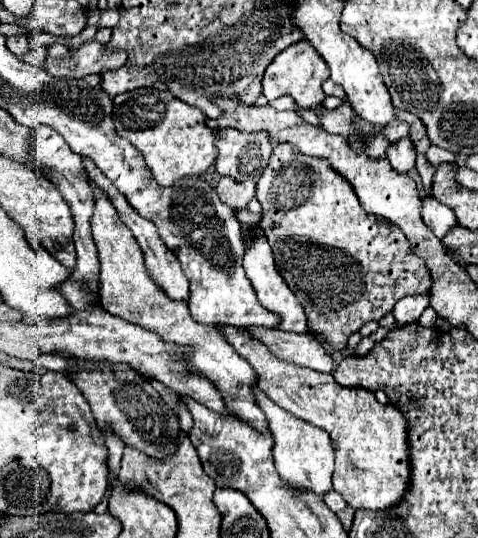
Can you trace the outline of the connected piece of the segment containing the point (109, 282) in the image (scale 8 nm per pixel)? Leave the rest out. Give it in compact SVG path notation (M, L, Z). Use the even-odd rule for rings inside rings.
M94 188L94 198L96 198L96 208L90 224L92 224L92 236L100 256L102 308L112 316L124 318L126 322L134 322L144 330L150 330L160 338L166 338L166 342L192 348L192 356L188 360L190 372L210 378L214 388L222 394L228 412L232 412L242 422L254 426L254 430L268 432L270 428L266 416L262 414L262 408L254 398L254 386L258 386L256 382L258 376L254 374L254 368L236 354L236 350L222 338L220 332L216 332L214 326L204 326L194 322L186 302L174 302L166 298L162 290L158 290L158 286L150 282L150 274L146 274L146 264L142 258L142 248L138 246L134 234L130 234L126 224L122 224L112 202L96 188Z

